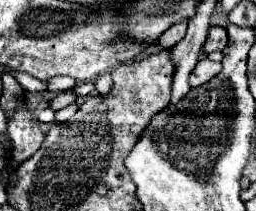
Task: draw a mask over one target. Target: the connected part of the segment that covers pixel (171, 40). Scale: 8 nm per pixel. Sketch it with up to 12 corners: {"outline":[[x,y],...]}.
{"outline":[[187,21],[171,25],[159,37],[161,49],[171,49],[185,37]]}

